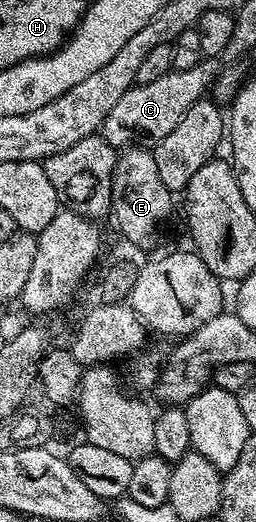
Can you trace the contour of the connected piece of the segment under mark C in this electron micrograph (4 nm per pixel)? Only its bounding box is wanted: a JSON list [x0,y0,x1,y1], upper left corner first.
[101,58,220,150]

